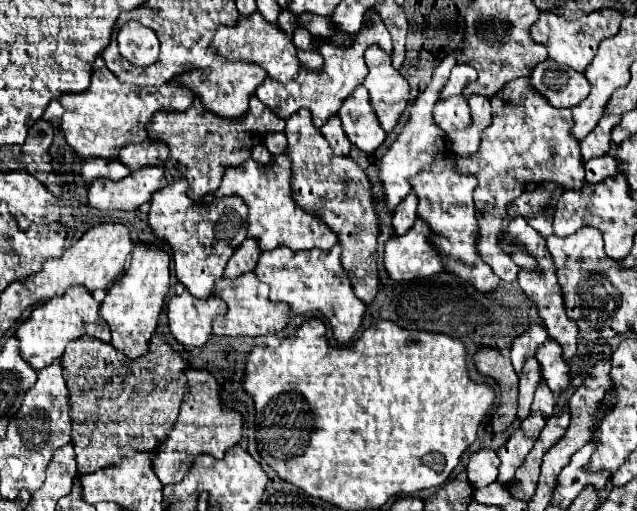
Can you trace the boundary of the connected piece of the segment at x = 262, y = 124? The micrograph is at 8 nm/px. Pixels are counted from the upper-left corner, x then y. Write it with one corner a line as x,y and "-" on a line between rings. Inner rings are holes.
252,97
250,111
244,121
224,121
224,117
216,117
202,109
200,101
194,101
184,113
156,113
148,123
148,137
152,141
164,141
170,149
170,161
180,171
180,175
188,181
188,197
192,201
200,201
206,193
212,193
216,185
220,185
224,167
240,165
250,157
252,145
262,143
266,131
282,131
284,121
280,121
264,103

